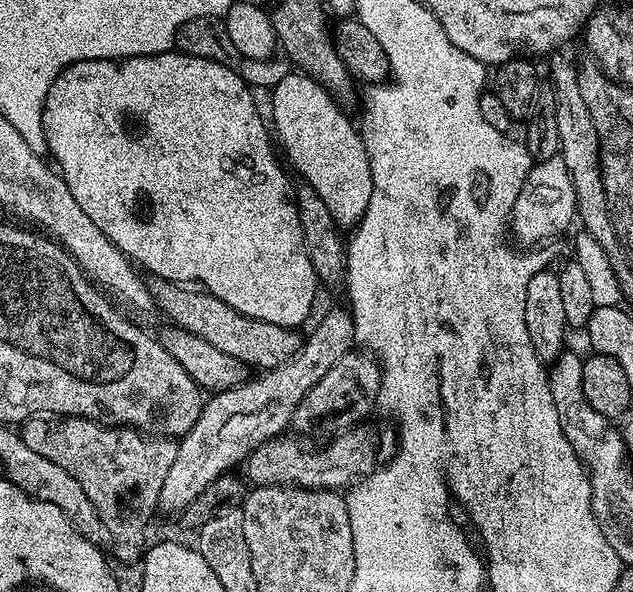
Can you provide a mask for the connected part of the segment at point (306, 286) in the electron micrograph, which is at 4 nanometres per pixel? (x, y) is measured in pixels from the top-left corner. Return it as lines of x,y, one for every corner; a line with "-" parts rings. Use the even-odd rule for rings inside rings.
177,49
166,51
163,55
145,55
131,59
76,61
64,68
56,81
52,81
52,89
48,89
48,97
42,110
42,128
46,134
49,158
56,164
68,189
72,189
72,197
76,197
80,209
84,209
84,213
92,217
96,229
108,236
131,263
143,272
151,271
151,276
167,279
169,283
197,285
209,295
224,301
224,305
244,313
244,317
298,329
314,307
314,298
318,295
320,284
317,273
312,269
312,261
307,260
298,204
292,201
292,183
278,183
278,175
276,179
270,177
270,171
274,171
279,162
274,156
274,143
267,120
263,112
262,115
258,112
254,95
255,92
247,87
235,68
208,61
204,57
183,55

